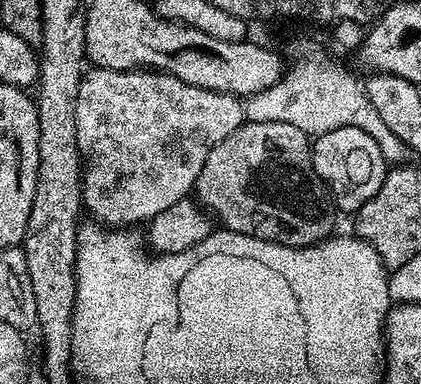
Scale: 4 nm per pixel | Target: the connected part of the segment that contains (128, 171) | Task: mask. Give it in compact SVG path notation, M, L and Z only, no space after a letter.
M92 66L77 89L77 145L81 163L81 203L92 220L111 229L146 224L169 205L188 198L213 145L221 145L245 121L245 107L236 96L185 85L164 71L107 71Z

